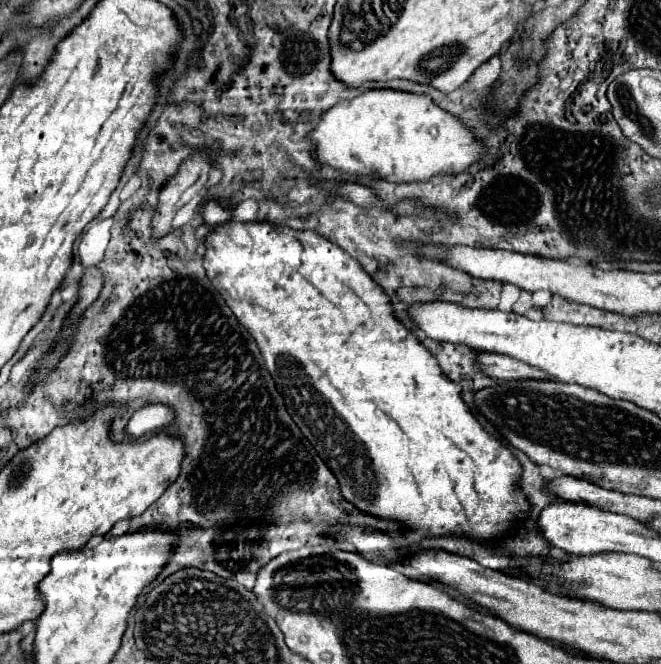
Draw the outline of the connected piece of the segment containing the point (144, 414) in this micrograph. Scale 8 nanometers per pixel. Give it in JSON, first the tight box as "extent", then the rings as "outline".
{"extent":[128,404,174,436],"outline":[[[150,404],[140,408],[128,422],[128,434],[132,436],[144,436],[146,432],[160,432],[164,430],[168,424],[172,424],[174,420],[174,412],[172,408],[164,406],[164,404]]]}

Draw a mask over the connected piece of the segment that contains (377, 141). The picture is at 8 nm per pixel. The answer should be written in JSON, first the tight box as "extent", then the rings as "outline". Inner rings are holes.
{"extent":[310,90,482,182],"outline":[[[366,90],[350,102],[336,104],[322,116],[320,126],[310,134],[310,138],[318,146],[316,160],[320,164],[332,166],[340,172],[376,176],[388,182],[420,182],[440,172],[458,174],[476,162],[482,152],[482,146],[472,138],[468,128],[462,126],[456,116],[440,110],[430,96],[396,90]]]}

